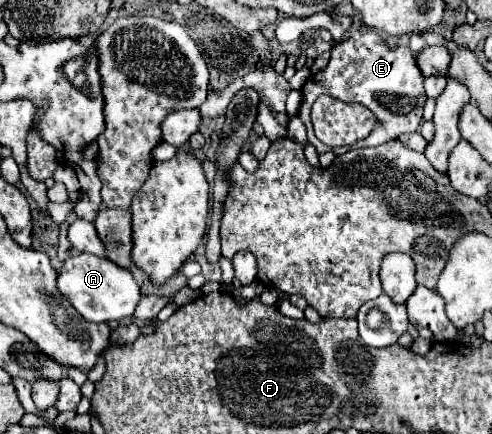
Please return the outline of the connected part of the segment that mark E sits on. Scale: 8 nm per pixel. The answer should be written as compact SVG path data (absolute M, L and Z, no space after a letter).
M359 28L347 40L337 42L337 46L333 46L331 50L331 60L327 68L309 76L301 92L303 92L303 104L299 110L299 118L307 126L307 138L317 148L319 154L331 150L323 142L319 142L311 124L311 106L319 94L331 94L333 98L343 102L359 102L365 108L373 110L373 114L377 116L377 126L373 126L367 138L355 142L353 148L379 146L383 142L395 140L403 132L415 132L421 124L423 104L427 100L423 90L423 76L415 64L413 52L401 46L389 48L385 40L369 28Z

